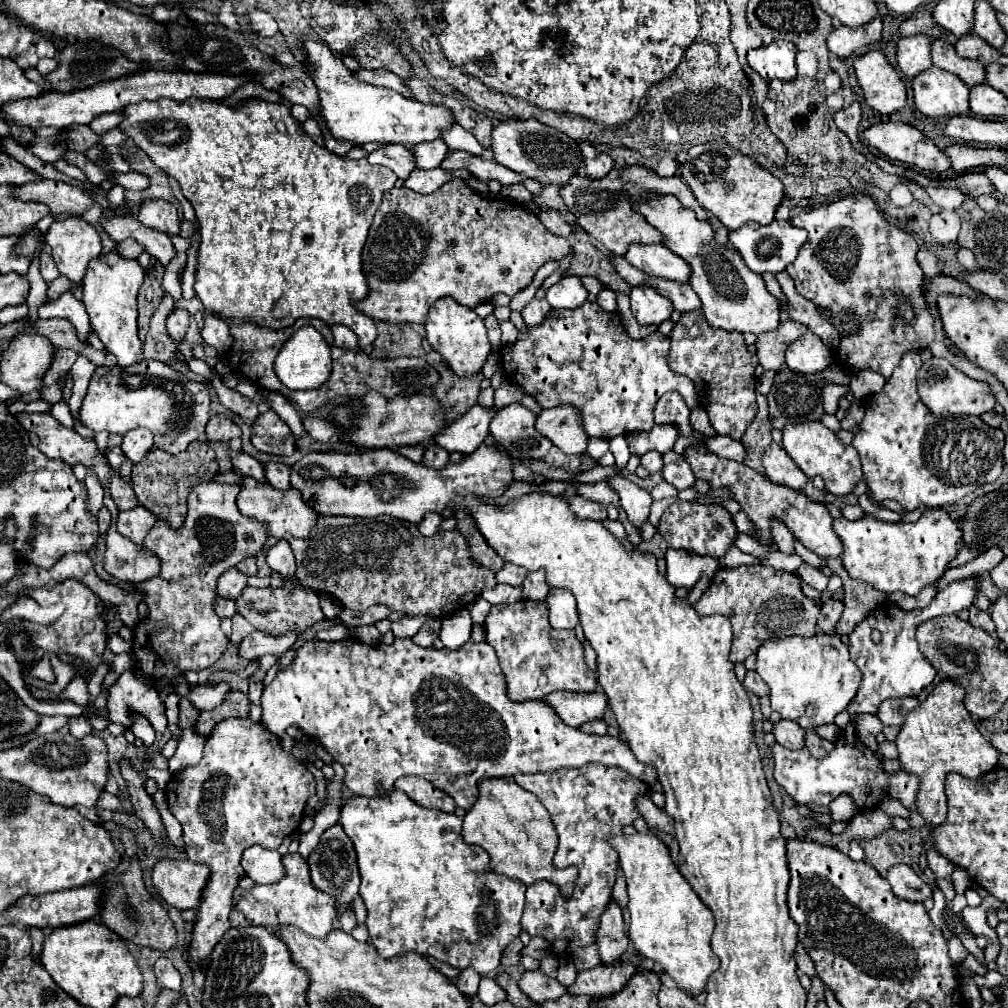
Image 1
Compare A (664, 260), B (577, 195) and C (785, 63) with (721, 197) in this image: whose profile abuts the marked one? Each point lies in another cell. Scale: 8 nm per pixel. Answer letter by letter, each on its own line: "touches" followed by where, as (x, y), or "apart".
A: apart
B: touches (707, 209)
C: apart

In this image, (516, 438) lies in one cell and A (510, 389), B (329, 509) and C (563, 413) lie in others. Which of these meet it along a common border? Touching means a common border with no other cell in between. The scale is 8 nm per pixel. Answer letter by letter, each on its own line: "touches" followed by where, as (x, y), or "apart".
A: touches (519, 404)
B: touches (504, 452)
C: touches (541, 433)

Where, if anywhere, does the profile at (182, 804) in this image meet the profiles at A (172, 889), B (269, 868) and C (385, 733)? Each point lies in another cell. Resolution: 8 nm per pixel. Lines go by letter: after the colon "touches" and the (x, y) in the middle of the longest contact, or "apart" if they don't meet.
A: touches (205, 881)
B: touches (249, 847)
C: touches (270, 731)

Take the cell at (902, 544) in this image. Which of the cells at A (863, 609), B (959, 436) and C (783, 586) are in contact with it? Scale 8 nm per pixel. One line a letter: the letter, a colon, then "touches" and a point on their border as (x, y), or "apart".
A: touches (861, 580)
B: touches (935, 507)
C: apart

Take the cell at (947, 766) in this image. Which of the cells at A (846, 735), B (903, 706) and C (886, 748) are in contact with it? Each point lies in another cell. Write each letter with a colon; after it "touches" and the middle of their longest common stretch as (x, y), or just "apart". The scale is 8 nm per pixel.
A: touches (917, 785)
B: touches (908, 713)
C: touches (896, 749)

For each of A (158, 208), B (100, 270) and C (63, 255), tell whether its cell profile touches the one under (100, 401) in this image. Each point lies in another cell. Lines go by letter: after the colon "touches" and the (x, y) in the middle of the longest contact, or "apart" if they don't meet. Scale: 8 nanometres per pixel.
A: apart
B: touches (126, 367)
C: apart

